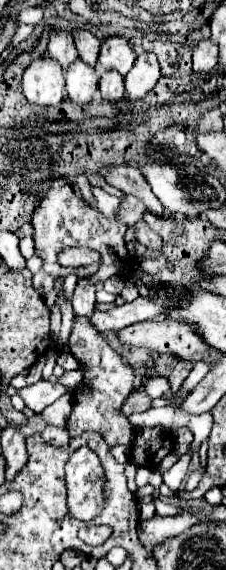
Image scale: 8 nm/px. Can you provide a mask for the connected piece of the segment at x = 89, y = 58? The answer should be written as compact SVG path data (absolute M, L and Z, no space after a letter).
M79 27L73 29L73 37L75 37L75 45L77 45L77 51L79 51L79 57L85 63L89 63L91 67L95 67L97 57L99 57L99 45L101 45L101 41L91 31L79 29Z

